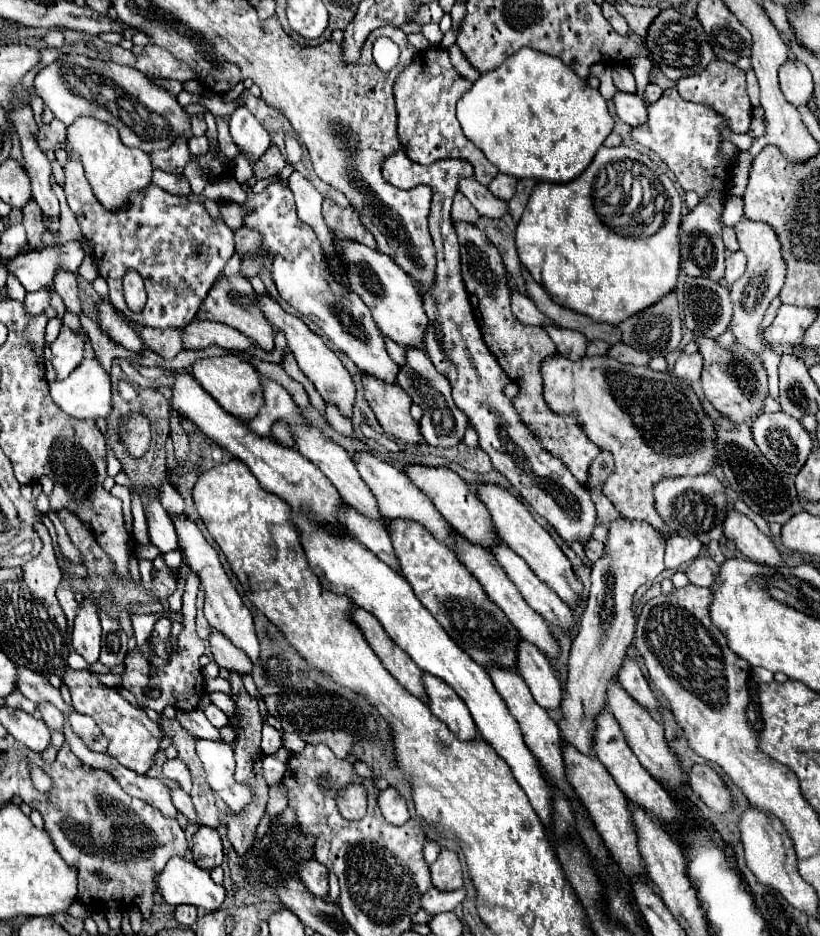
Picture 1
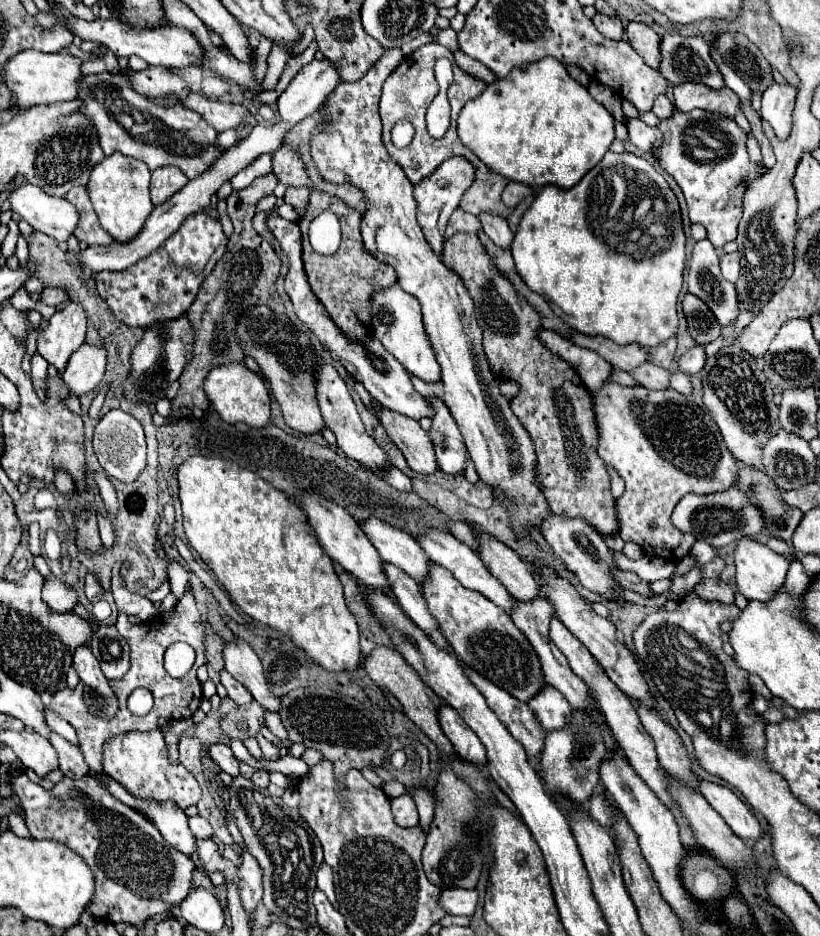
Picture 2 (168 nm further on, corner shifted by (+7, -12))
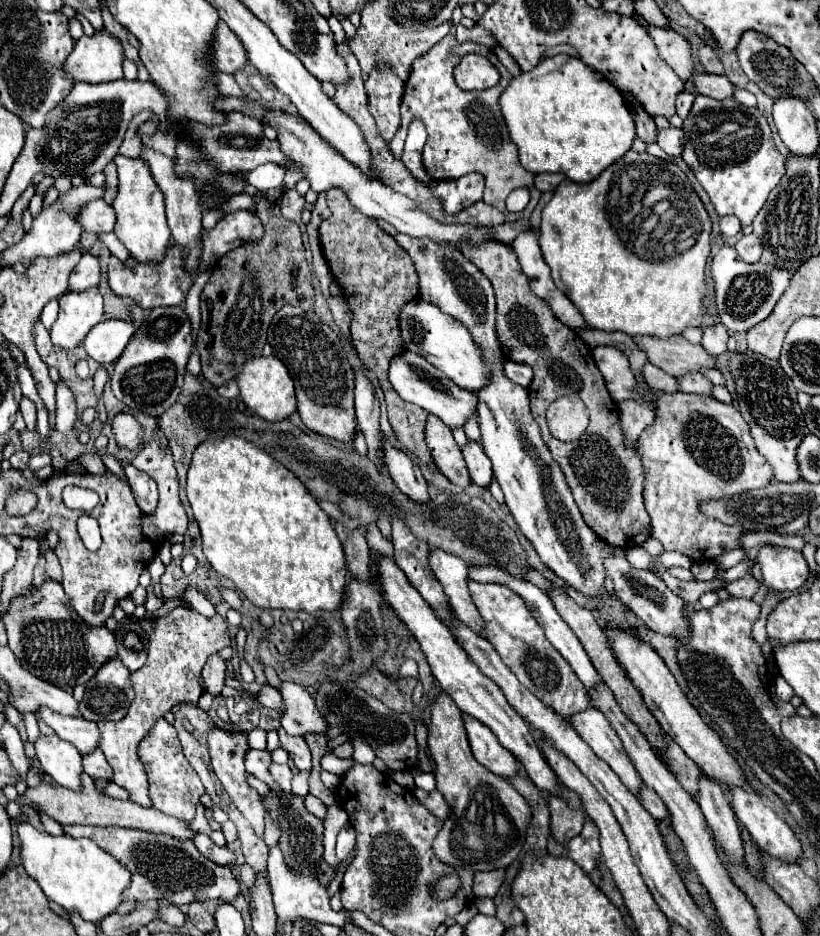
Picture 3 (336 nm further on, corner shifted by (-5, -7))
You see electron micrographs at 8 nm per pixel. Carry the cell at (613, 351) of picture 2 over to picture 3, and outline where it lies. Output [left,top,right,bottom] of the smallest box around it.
[634,336,714,376]

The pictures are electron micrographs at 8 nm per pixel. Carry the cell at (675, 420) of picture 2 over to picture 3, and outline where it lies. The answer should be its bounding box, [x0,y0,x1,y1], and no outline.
[636,392,772,560]

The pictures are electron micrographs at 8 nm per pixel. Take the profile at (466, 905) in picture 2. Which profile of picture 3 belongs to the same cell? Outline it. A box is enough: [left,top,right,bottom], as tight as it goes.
[472,870,504,900]

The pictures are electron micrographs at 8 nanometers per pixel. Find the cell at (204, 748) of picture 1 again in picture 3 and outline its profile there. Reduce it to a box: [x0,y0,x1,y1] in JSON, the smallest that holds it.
[262,788,324,878]

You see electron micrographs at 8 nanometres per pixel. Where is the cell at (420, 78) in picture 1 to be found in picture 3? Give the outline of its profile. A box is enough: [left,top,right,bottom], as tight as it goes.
[390,34,540,222]

